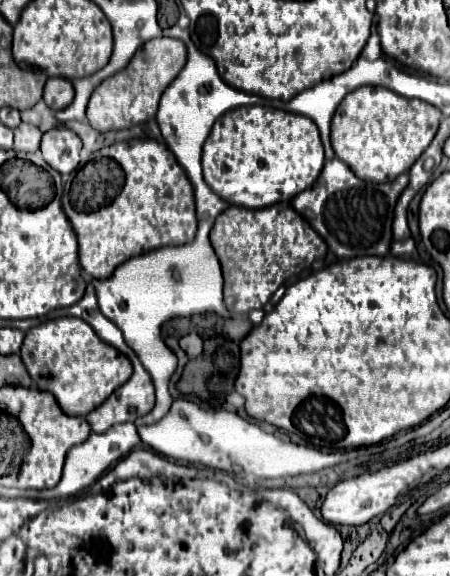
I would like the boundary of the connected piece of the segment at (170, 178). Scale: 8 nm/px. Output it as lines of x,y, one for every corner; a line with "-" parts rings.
131,139
103,147
75,171
67,193
63,195
63,211
79,239
79,263
95,279
107,279
127,259
165,245
185,245
195,239
197,217
193,187
167,145
155,139

